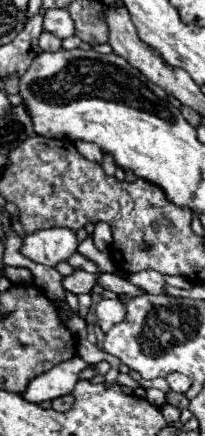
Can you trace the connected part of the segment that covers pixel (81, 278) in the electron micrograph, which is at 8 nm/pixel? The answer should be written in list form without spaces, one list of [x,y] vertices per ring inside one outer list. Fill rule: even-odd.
[[[75,270],[71,276],[63,276],[61,284],[63,284],[65,292],[85,294],[85,292],[89,292],[97,284],[97,274],[89,274],[89,272]]]

